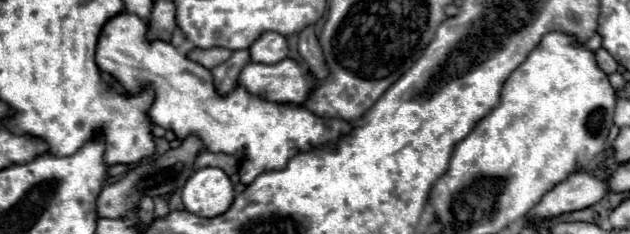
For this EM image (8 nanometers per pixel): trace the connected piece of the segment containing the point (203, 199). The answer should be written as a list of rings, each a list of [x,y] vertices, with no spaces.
[[[220,168],[196,170],[182,188],[184,208],[202,218],[224,214],[234,200],[230,178]]]

